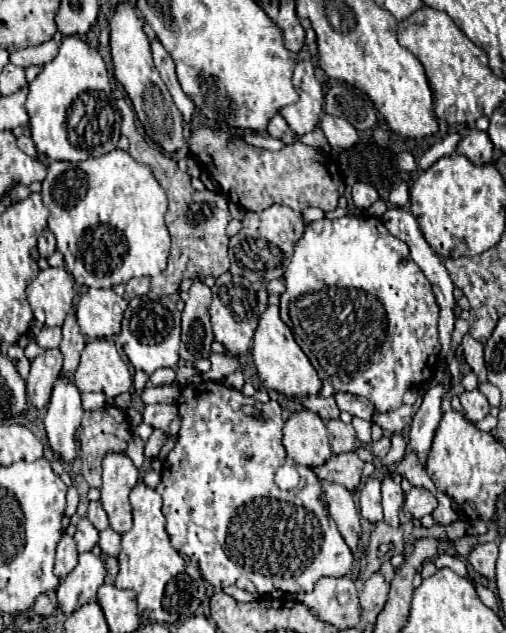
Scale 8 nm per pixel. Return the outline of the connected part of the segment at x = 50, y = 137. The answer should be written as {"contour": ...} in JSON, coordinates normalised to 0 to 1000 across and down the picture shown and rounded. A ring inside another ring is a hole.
{"contour":[[[125,58],[113,90],[101,100],[85,103],[81,115],[57,131],[57,147],[49,160],[61,220],[69,223],[73,239],[89,242],[93,251],[152,258],[180,248],[176,239],[144,232],[132,220],[132,175],[140,172],[140,163],[168,144],[204,144],[211,150],[219,147],[208,100],[192,84],[192,77],[176,74],[156,58]]]}

